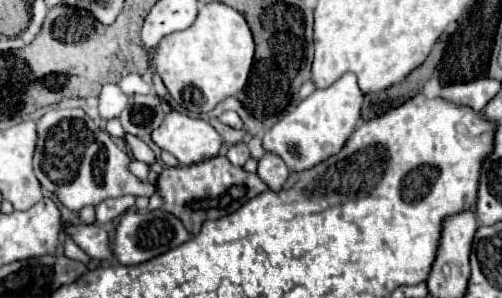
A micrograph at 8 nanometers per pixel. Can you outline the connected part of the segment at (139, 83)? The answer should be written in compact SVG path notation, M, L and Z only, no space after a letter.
M128 75L128 77L124 77L120 83L118 83L120 87L122 87L122 91L126 93L126 95L136 95L136 93L150 93L150 87L142 81L142 77L140 75Z

